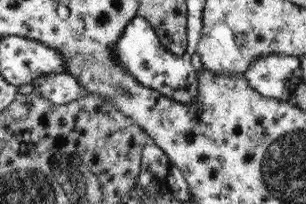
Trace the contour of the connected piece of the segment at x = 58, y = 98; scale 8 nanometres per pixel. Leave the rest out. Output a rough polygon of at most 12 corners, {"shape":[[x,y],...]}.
{"shape":[[71,73],[40,77],[33,86],[56,105],[88,94]]}

